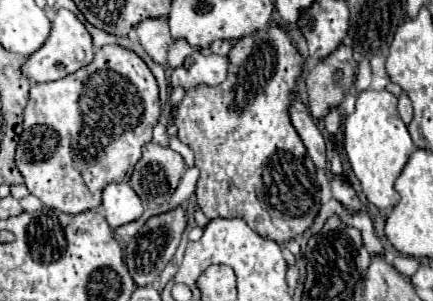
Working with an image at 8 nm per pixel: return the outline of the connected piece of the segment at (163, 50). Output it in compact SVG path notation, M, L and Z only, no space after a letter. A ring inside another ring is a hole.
M149 17L143 19L137 27L137 35L139 41L143 45L143 49L153 57L155 63L165 63L167 61L167 49L171 39L169 33L169 25L167 25L167 17Z

